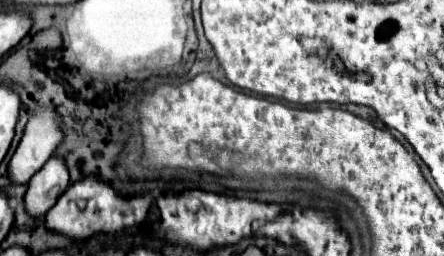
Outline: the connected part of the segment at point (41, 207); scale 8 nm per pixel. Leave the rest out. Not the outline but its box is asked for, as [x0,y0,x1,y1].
[26,155,70,215]

